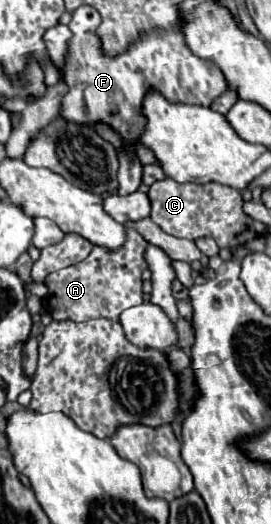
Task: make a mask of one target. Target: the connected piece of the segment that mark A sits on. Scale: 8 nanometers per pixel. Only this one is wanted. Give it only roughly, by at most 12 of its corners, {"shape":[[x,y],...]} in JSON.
{"shape":[[147,241],[93,247],[45,277],[55,321],[119,315],[143,303]]}

